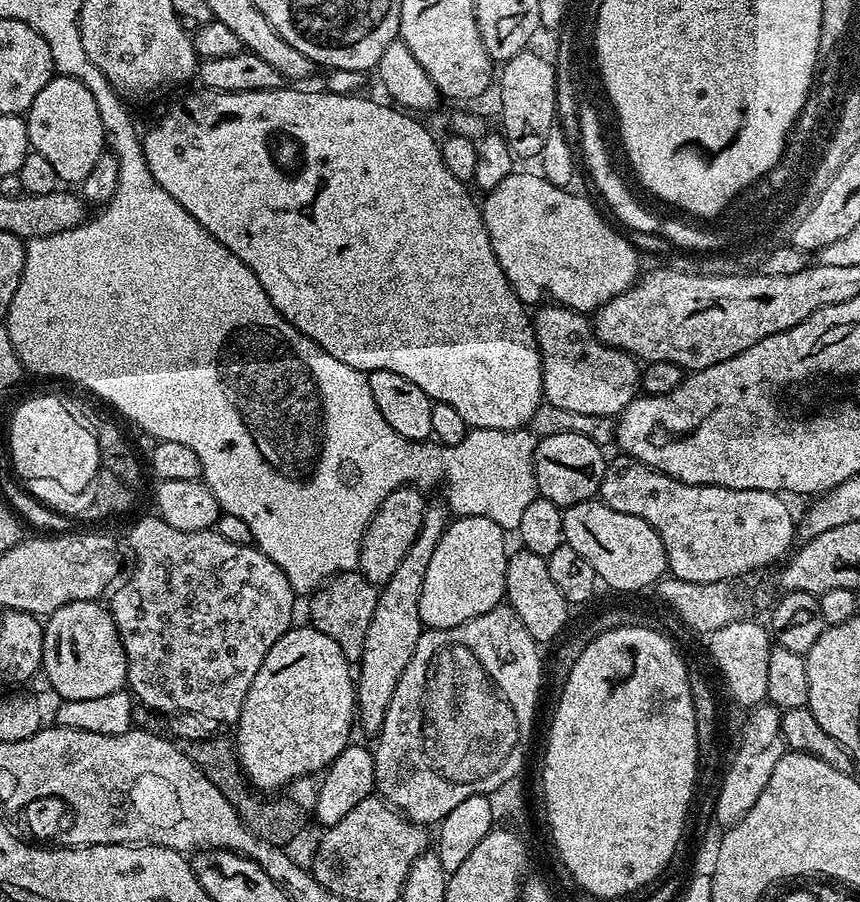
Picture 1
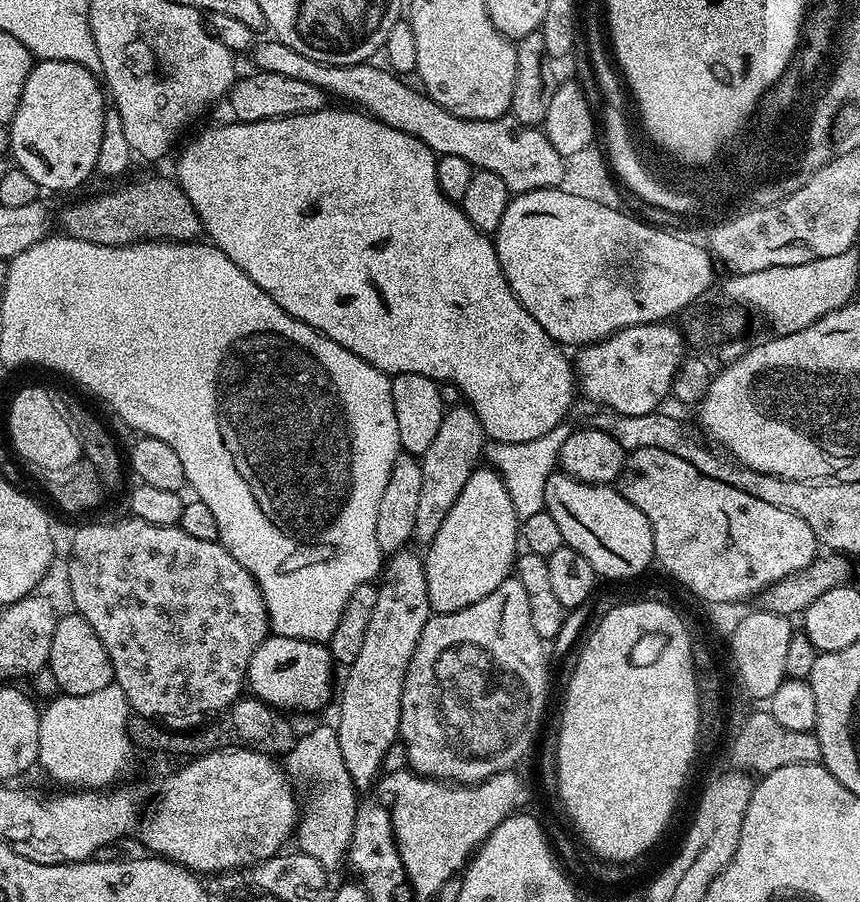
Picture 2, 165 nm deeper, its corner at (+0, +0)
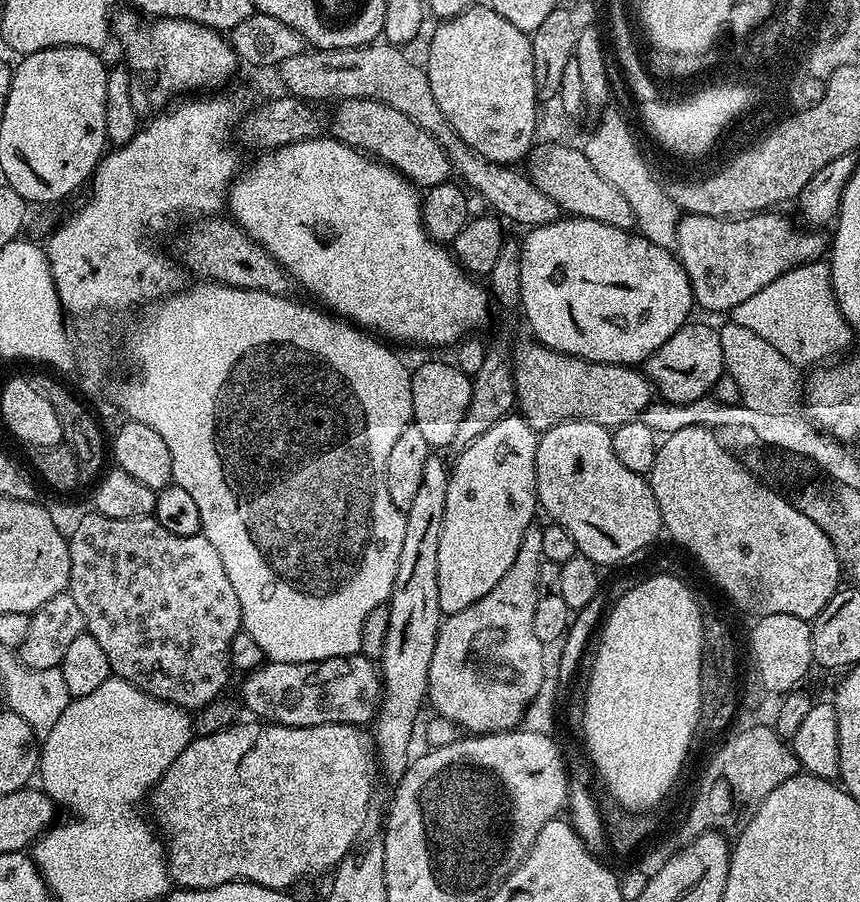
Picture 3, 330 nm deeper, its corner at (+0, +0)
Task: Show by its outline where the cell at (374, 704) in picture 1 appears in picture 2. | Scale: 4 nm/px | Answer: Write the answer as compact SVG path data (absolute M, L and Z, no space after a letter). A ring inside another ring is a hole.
M460 402L457 408L449 407L442 418L442 426L438 426L438 434L434 437L434 442L430 442L426 454L419 457L422 466L422 491L414 517L415 543L418 542L421 546L431 544L434 534L438 534L438 529L442 527L442 522L446 522L446 514L450 514L450 506L458 502L458 494L462 494L462 486L470 482L470 474L476 471L485 452L486 437L478 414L464 402Z

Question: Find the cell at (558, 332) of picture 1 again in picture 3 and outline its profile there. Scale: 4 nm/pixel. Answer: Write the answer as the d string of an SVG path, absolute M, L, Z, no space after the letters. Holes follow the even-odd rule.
M689 323L680 328L658 350L648 357L642 371L661 401L669 404L686 404L709 395L718 378L725 375L720 333L708 324Z

